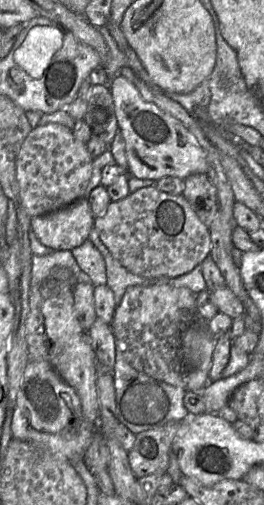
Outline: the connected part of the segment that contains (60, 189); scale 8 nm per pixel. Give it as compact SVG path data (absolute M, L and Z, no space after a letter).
M56 122L32 128L16 156L20 204L28 216L52 213L84 197L93 159L86 144L76 139L70 128Z

